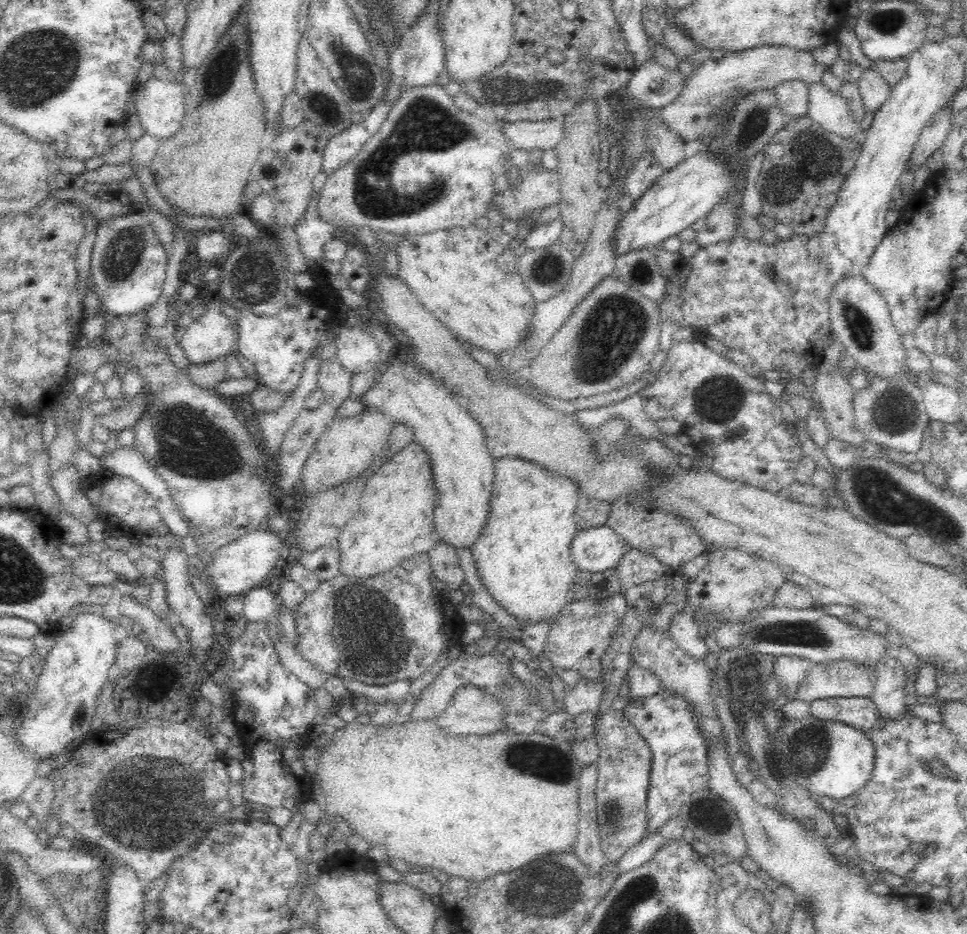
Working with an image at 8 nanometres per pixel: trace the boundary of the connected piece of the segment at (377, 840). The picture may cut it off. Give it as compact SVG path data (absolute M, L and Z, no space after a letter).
M399 719L390 727L351 722L337 730L331 730L333 737L329 746L318 749L317 770L321 791L317 794L321 801L331 807L331 811L342 816L352 832L356 832L360 838L364 838L371 844L383 847L392 859L402 859L414 869L427 867L438 868L448 876L457 876L465 879L481 881L486 880L496 872L508 872L524 866L526 862L542 856L544 852L554 850L568 850L574 848L574 836L577 836L576 826L579 819L578 808L578 779L581 775L581 767L575 754L572 753L570 739L560 735L559 737L546 736L544 733L526 733L525 735L512 730L498 730L496 734L448 734L448 731L438 726L436 720L406 720Z

